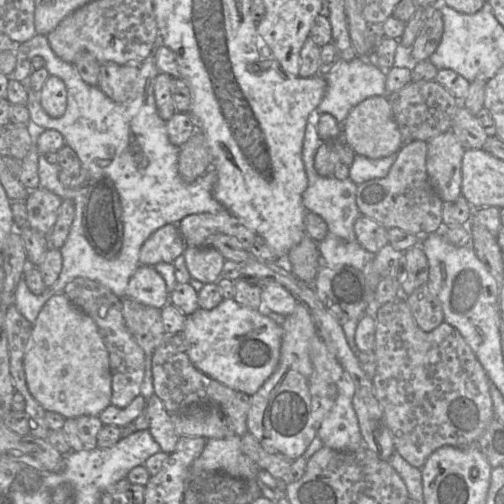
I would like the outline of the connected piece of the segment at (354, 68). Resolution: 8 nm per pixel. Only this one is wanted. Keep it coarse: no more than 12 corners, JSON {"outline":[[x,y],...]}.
{"outline":[[357,56],[323,74],[315,116],[343,122],[359,103],[387,96],[386,71]]}

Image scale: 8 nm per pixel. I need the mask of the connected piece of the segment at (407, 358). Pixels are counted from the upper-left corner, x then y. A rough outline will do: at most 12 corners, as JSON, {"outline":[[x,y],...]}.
{"outline":[[378,306],[372,383],[395,450],[421,469],[477,441],[490,378],[445,321]]}

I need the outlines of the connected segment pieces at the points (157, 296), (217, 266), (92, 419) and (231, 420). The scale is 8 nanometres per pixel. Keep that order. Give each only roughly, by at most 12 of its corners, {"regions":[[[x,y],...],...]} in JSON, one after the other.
{"regions":[[[139,265],[127,296],[158,309],[169,302],[163,277]],[[187,246],[191,278],[218,283],[225,258],[217,249]],[[99,416],[67,418],[62,431],[73,451],[97,447]],[[181,332],[152,355],[154,392],[169,413],[216,406],[239,436],[250,395],[199,371]]]}

